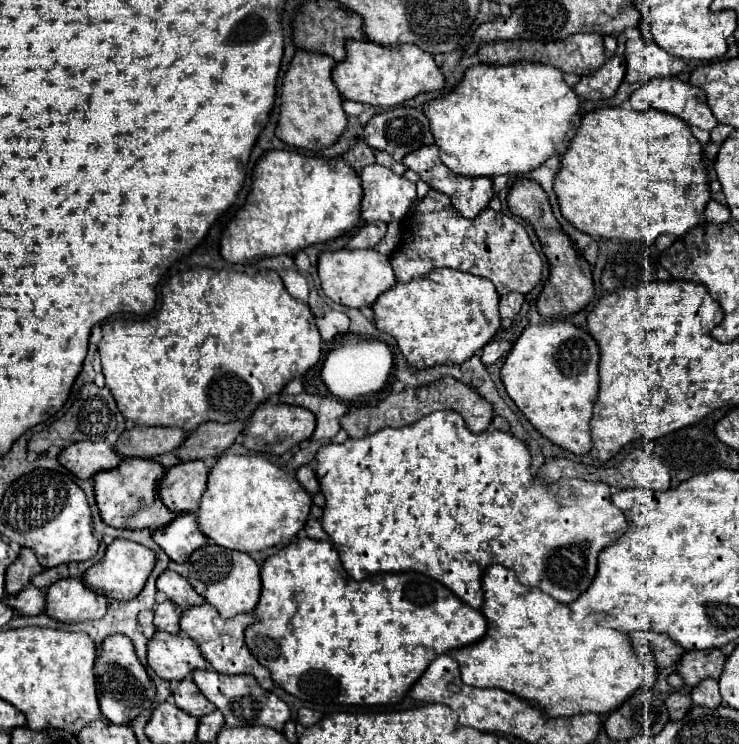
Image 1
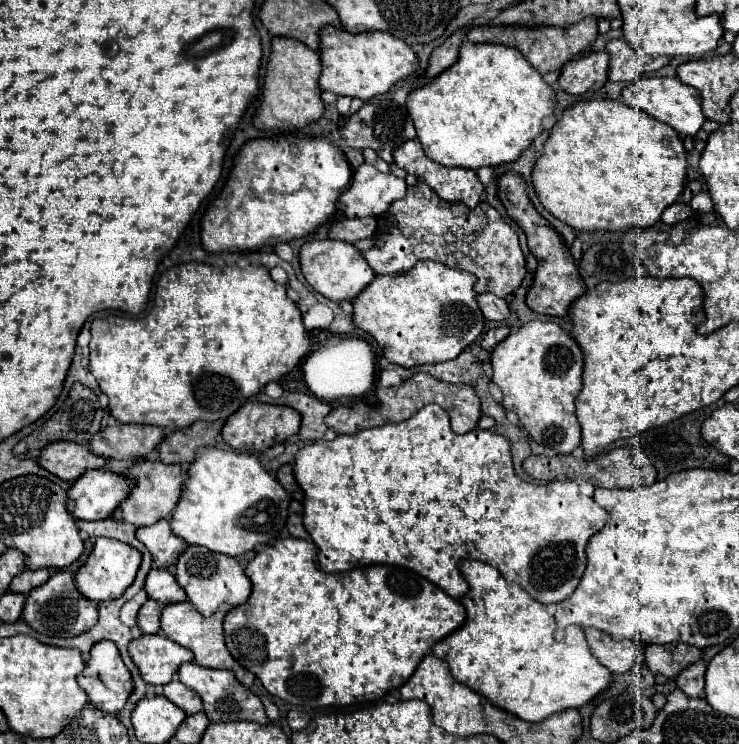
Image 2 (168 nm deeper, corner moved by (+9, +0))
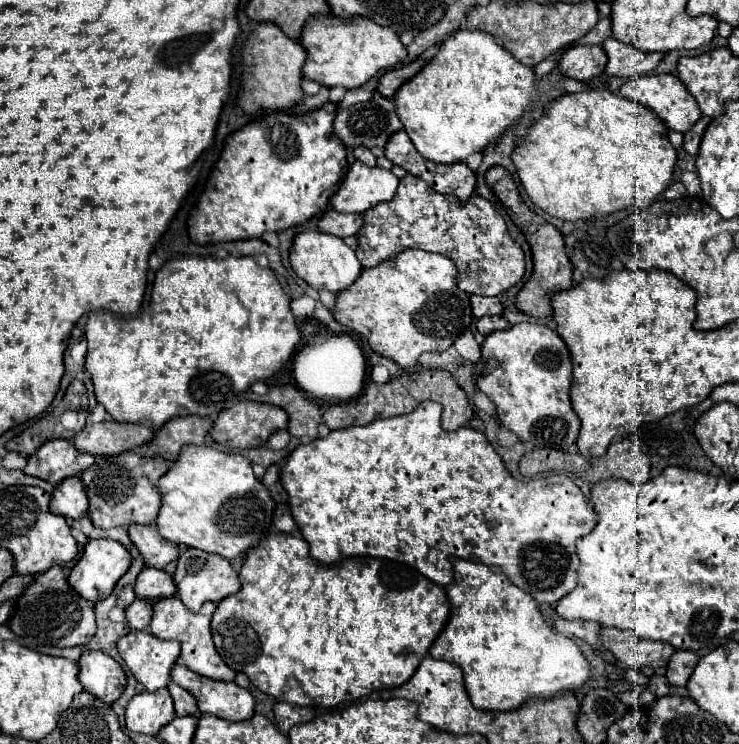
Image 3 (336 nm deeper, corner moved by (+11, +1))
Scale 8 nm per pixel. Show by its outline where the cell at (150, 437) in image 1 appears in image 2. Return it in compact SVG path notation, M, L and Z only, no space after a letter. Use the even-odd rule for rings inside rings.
M115 424L91 438L91 452L103 458L145 458L165 438L165 430L143 424Z

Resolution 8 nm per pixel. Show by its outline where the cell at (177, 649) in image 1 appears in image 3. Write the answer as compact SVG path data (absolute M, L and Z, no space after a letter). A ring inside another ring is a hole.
M129 631L117 641L125 665L147 691L167 687L169 671L177 663L181 647L177 641L155 639L149 631Z

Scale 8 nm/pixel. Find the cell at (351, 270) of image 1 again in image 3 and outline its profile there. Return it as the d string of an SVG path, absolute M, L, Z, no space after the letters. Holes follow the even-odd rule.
M301 231L295 235L293 245L289 249L289 263L293 271L307 281L313 289L329 289L333 293L339 293L341 289L347 289L355 283L355 279L361 275L363 267L355 257L355 251L343 243L343 239L321 233L321 231Z

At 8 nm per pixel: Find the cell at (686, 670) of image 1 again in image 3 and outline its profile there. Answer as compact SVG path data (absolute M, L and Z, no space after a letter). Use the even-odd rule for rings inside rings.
M603 627L599 639L607 651L611 651L619 661L627 663L629 667L665 667L669 657L675 653L673 645L639 639L633 631Z

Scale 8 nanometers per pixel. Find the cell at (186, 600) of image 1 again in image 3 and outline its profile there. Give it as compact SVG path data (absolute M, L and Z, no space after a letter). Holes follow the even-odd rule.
M145 567L135 583L135 595L139 599L147 601L157 601L161 597L173 597L177 593L177 587L173 583L173 577L165 571Z

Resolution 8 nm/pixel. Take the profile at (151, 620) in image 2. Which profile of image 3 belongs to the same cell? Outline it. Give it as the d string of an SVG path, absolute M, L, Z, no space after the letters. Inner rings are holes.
M135 599L127 609L125 609L125 619L131 629L135 631L147 631L151 623L151 601L147 599Z

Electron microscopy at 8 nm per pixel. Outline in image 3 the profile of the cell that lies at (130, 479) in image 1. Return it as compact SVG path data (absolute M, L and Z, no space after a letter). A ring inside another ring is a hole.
M67 477L61 481L61 485L55 487L49 503L49 511L55 515L63 515L69 519L79 519L81 515L87 513L89 501L83 489L83 483L77 477Z

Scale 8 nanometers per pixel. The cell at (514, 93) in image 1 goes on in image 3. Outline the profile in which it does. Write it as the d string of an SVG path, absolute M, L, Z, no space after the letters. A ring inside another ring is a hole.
M457 29L441 41L431 61L401 85L393 103L409 139L425 159L457 163L495 143L535 99L531 67L519 63L493 35Z

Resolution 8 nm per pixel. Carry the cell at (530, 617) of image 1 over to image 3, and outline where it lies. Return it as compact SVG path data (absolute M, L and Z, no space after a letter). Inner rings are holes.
M451 559L451 563L455 569L455 581L445 587L449 599L449 619L429 649L429 655L433 659L457 663L463 669L467 693L477 709L511 711L531 697L553 697L559 691L577 691L589 679L589 663L577 643L551 631L529 593L513 585L503 573L489 571L483 563L467 559Z

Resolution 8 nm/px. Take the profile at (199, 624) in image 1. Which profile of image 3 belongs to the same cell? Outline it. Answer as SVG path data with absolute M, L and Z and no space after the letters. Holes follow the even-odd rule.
M169 597L169 599L159 599L153 605L153 619L151 619L151 627L149 631L157 637L157 639L169 639L169 641L179 641L181 643L181 663L191 669L197 675L209 677L209 679L219 679L219 681L233 681L235 679L235 671L229 669L219 653L213 647L213 639L211 639L211 615L215 611L215 603L205 603L201 607L199 613L191 613L181 599L177 597Z

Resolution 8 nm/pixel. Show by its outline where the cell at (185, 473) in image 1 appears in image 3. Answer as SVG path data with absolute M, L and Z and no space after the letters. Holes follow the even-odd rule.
M123 451L123 455L97 457L93 467L85 469L79 479L85 485L89 497L89 519L99 529L113 529L121 525L141 523L153 525L159 513L161 495L157 491L157 481L169 469L167 461L161 457L141 457L135 451Z

